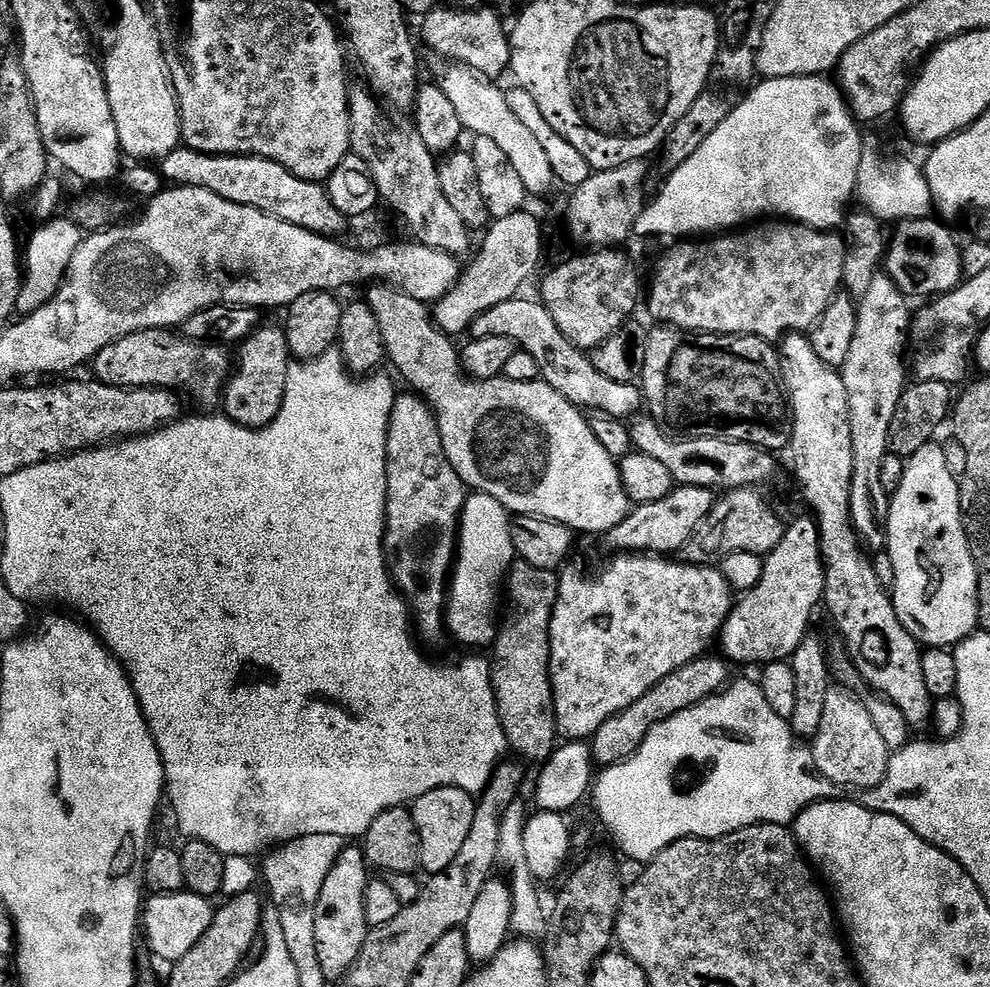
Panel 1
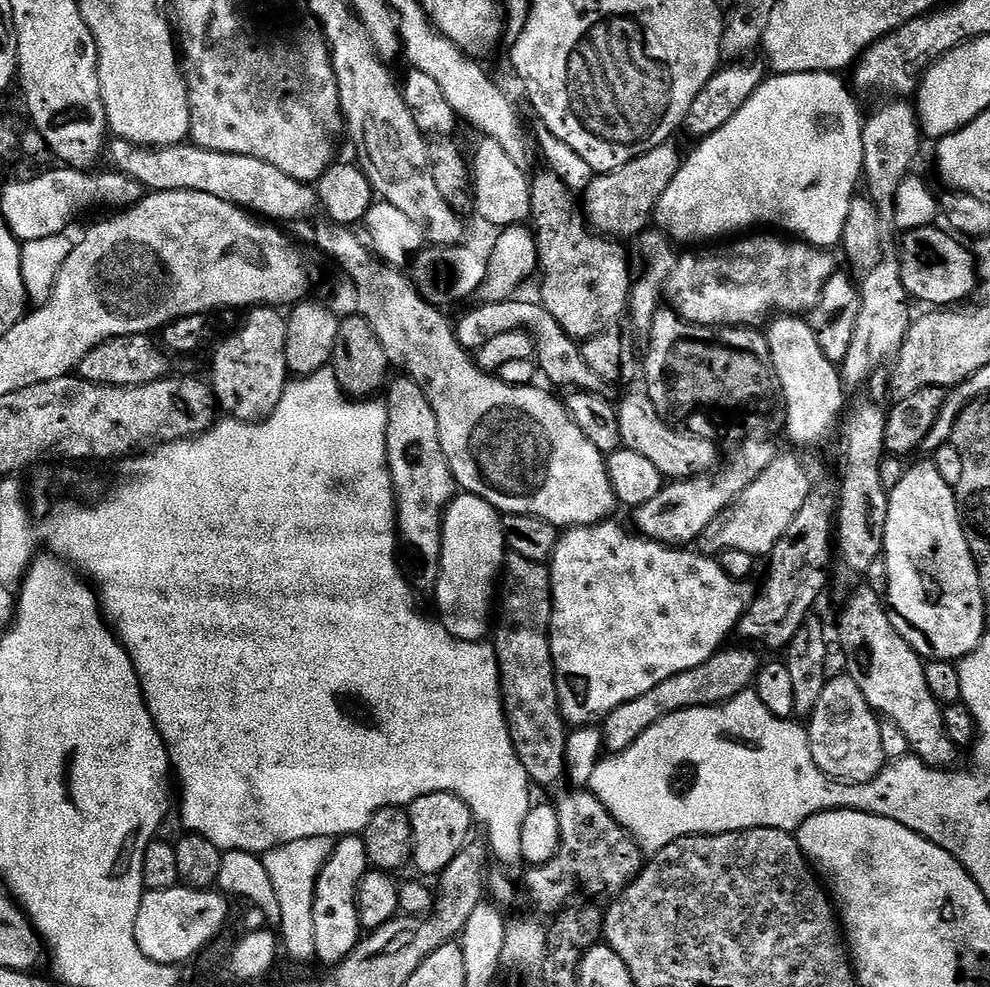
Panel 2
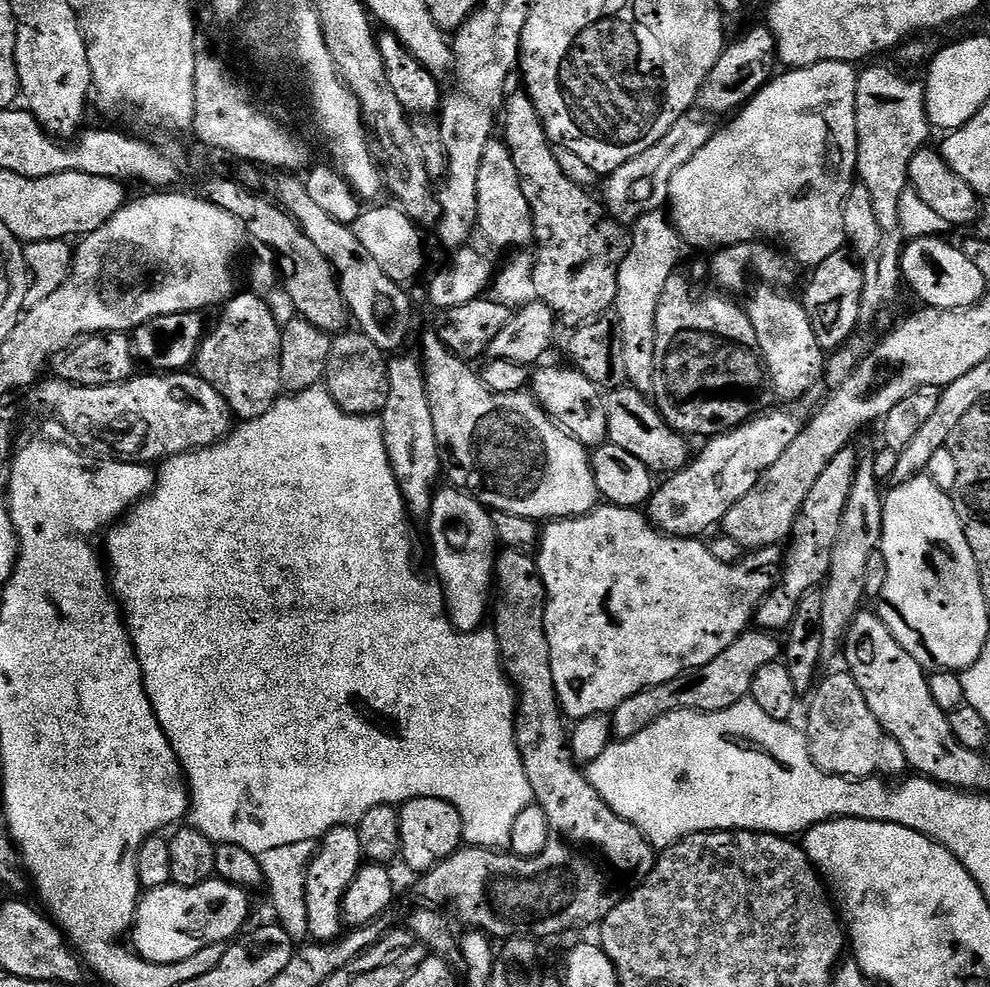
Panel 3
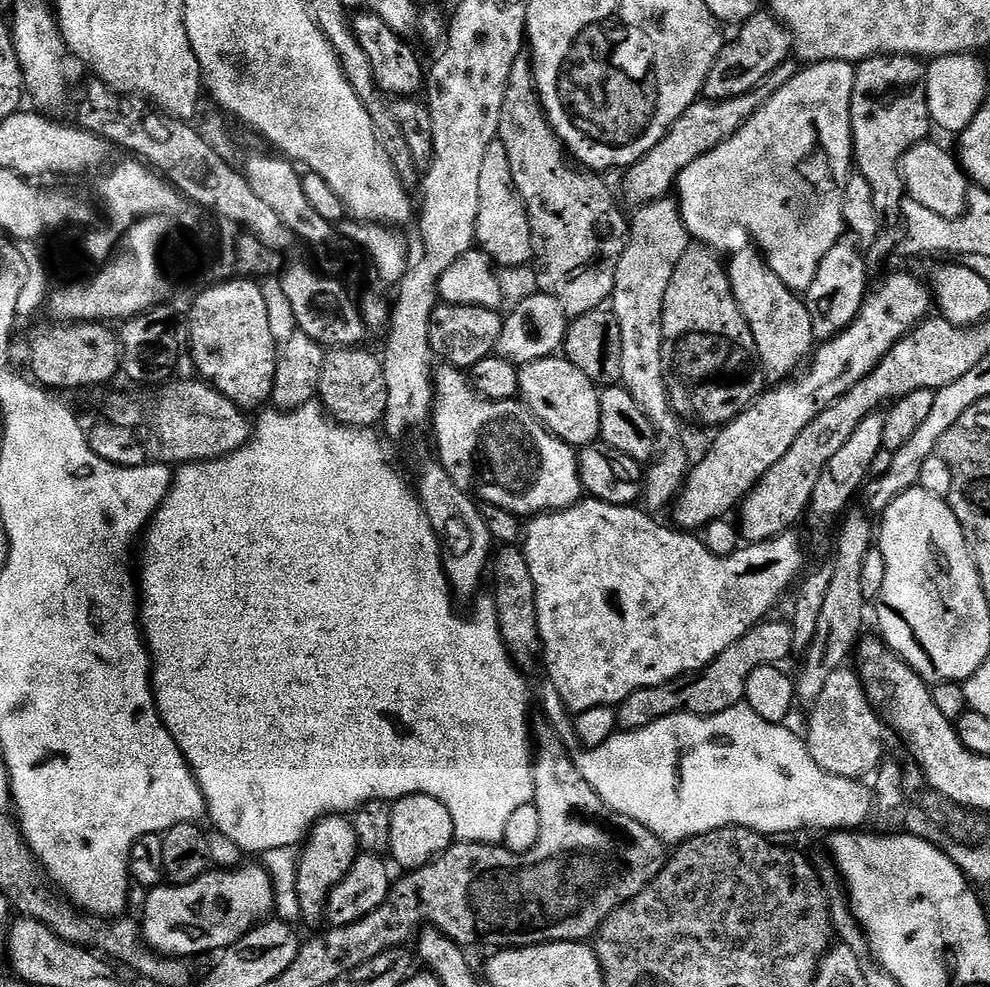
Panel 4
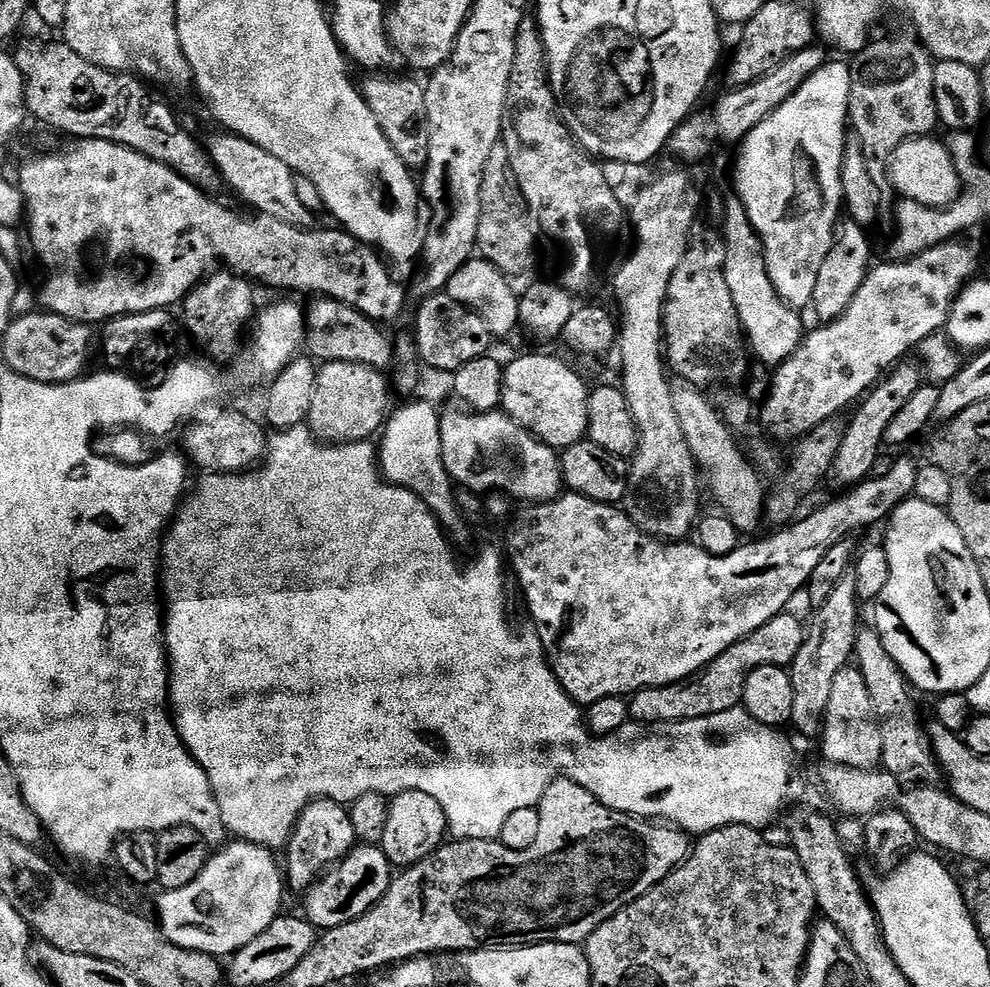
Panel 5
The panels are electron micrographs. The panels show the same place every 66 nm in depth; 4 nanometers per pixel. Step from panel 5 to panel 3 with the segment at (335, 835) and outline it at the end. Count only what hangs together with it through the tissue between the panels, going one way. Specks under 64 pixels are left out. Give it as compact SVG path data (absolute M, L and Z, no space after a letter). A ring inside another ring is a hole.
M345 826L331 828L324 839L319 841L316 857L310 862L306 874L306 915L310 921L309 937L316 942L331 942L340 939L345 931L344 899L350 882L365 863L362 842L356 828Z

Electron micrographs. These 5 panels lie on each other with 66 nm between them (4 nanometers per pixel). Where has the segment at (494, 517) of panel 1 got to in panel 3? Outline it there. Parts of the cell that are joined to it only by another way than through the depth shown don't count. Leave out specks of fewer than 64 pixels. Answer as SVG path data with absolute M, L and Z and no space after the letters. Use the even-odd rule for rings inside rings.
M441 487L433 495L432 511L426 517L428 532L436 536L436 573L435 579L444 589L444 603L448 609L448 615L452 618L452 624L459 632L475 632L477 627L485 623L484 607L489 607L489 593L494 588L494 537L496 535L492 512L474 496L455 487Z

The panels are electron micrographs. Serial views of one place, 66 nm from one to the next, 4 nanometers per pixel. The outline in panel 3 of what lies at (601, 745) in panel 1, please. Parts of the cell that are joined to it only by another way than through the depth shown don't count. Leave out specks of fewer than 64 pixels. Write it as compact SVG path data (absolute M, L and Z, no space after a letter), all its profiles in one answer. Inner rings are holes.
M763 630L743 632L729 648L718 654L718 658L714 658L714 662L684 672L662 686L650 686L626 698L626 702L622 702L622 706L610 714L613 737L616 740L634 738L634 734L642 734L646 726L658 722L658 718L671 712L717 712L734 706L734 702L749 699L758 670L777 663L781 656L782 640L779 635Z

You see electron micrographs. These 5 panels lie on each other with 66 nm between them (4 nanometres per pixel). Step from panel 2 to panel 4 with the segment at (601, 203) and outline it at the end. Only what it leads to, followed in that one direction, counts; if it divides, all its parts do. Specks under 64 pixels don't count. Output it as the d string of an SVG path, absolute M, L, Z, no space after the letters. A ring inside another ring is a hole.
M795 63L780 64L774 74L770 74L760 87L729 100L697 100L686 109L682 118L678 119L662 142L654 146L639 162L625 171L622 193L631 207L637 208L652 201L665 199L675 187L677 177L690 163L702 154L714 150L722 142L726 142L771 98L790 78L794 78L798 68Z

